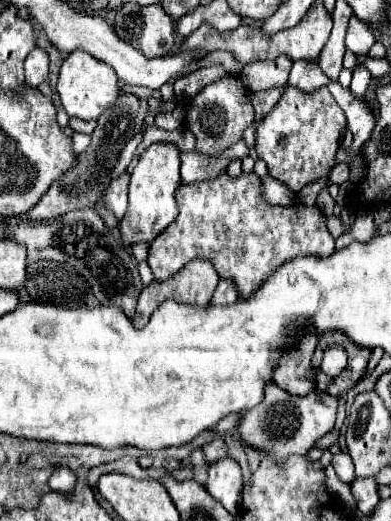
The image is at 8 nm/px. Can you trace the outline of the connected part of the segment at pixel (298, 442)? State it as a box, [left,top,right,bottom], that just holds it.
[235,382,337,466]

